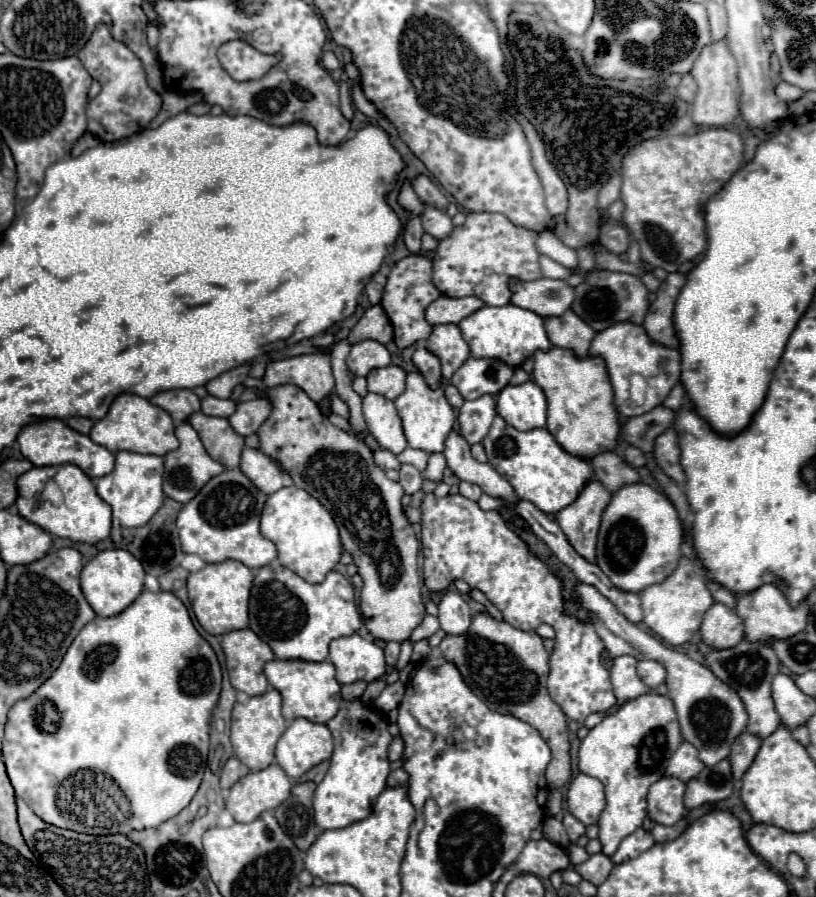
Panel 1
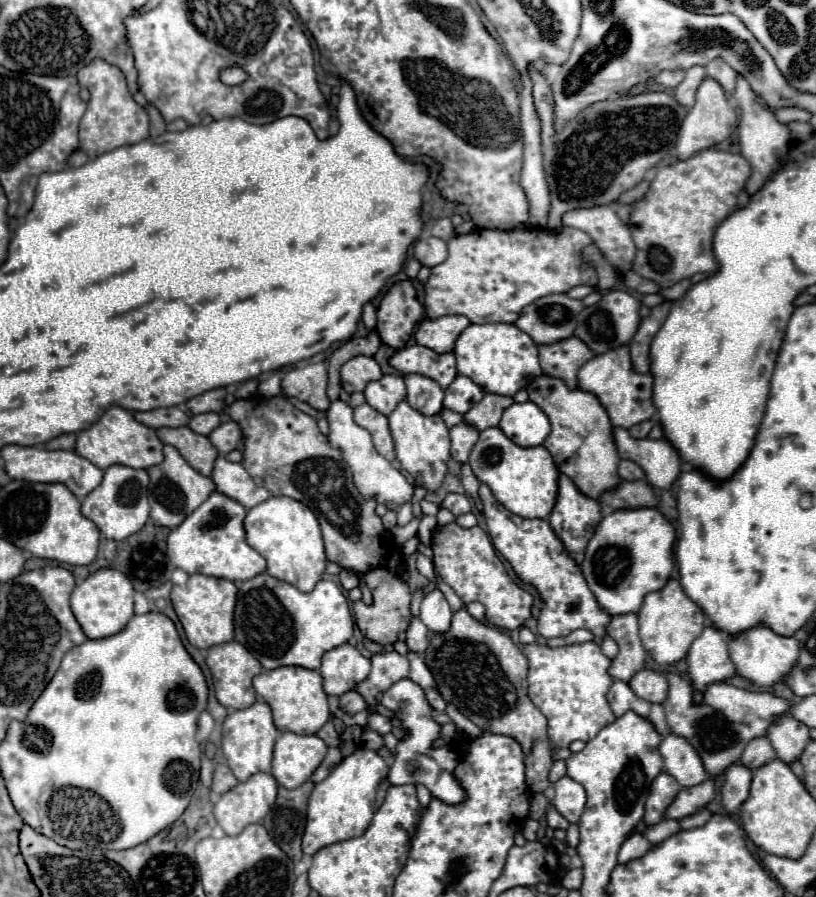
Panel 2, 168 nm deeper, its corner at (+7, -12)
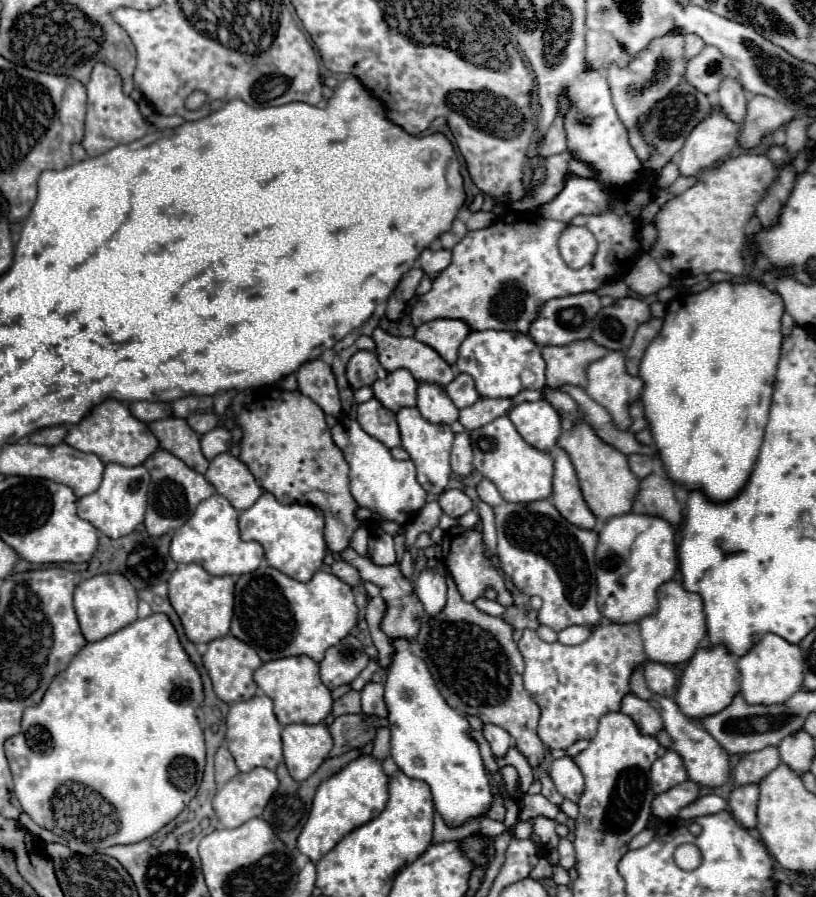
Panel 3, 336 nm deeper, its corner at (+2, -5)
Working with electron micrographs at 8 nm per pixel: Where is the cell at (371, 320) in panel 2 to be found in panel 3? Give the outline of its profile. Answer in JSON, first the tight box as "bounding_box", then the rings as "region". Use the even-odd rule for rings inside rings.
{"bounding_box":[372,329,452,387],"region":[[[376,329],[372,339],[376,341],[376,355],[386,371],[408,369],[418,383],[438,383],[446,387],[452,379],[452,367],[428,345],[414,337],[394,337],[382,329]]]}

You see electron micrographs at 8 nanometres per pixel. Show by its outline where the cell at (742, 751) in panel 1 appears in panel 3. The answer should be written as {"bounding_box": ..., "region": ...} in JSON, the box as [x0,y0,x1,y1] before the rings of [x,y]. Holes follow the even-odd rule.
{"bounding_box":[728,785,758,829],"region":[[[744,785],[736,787],[730,793],[728,801],[732,815],[744,829],[754,829],[756,827],[756,807],[758,807],[758,785]]]}

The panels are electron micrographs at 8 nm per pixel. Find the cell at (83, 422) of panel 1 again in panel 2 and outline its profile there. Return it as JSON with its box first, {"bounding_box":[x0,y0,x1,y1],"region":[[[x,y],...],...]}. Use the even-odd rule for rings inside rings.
{"bounding_box":[45,434,77,450],"region":[[[61,434],[53,440],[49,440],[45,444],[47,450],[73,450],[75,448],[75,442],[77,442],[77,436],[75,434]]]}

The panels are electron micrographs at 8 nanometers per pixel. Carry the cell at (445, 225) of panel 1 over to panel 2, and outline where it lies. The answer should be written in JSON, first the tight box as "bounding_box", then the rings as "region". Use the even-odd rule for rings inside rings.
{"bounding_box":[413,236,447,268],"region":[[[437,236],[419,238],[413,250],[415,250],[415,258],[429,268],[435,264],[441,264],[447,258],[447,242]]]}

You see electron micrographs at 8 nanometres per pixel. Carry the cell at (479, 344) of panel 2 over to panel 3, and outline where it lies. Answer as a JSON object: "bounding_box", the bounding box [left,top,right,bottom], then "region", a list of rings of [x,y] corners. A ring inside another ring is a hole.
{"bounding_box":[456,331,544,399],"region":[[[470,331],[458,351],[456,369],[472,375],[480,397],[488,399],[512,399],[522,389],[544,389],[544,359],[540,347],[528,335],[508,331]]]}

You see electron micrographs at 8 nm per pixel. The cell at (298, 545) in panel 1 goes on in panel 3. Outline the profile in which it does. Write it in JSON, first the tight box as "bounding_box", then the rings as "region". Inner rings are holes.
{"bounding_box":[238,493,326,581],"region":[[[262,493],[252,507],[240,513],[238,527],[244,541],[258,541],[264,547],[264,557],[270,567],[296,581],[310,581],[312,575],[322,567],[326,553],[324,515],[312,505],[282,505],[272,493]]]}

